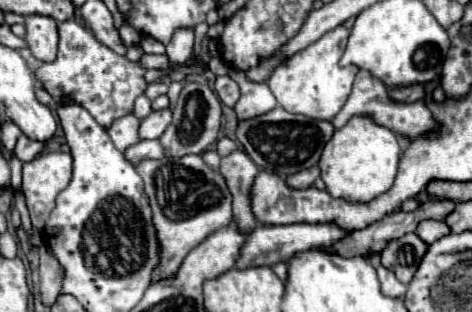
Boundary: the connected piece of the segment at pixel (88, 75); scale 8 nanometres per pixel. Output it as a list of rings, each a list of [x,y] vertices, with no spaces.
[[[74,19],[60,23],[58,31],[58,57],[34,71],[34,77],[54,97],[54,101],[58,101],[60,97],[72,99],[76,105],[84,107],[104,129],[108,129],[114,119],[132,113],[134,99],[148,87],[144,79],[146,67],[142,67],[140,61],[128,61],[126,57],[118,57],[104,45],[98,45],[96,37]]]

